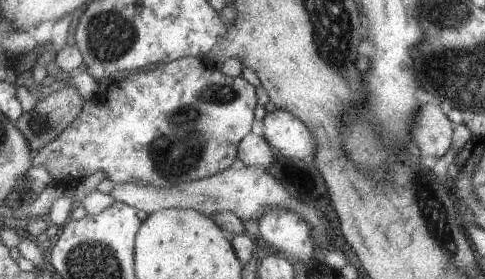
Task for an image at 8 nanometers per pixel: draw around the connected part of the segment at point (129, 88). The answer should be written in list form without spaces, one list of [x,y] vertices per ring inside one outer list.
[[[200,56],[179,58],[169,63],[162,63],[147,69],[133,71],[133,73],[122,74],[105,91],[100,91],[97,96],[84,101],[82,112],[75,118],[75,121],[69,123],[63,130],[63,133],[60,133],[53,141],[50,141],[46,146],[35,152],[33,166],[46,167],[54,177],[55,183],[59,181],[65,181],[65,183],[73,183],[73,181],[81,182],[89,175],[95,175],[95,173],[103,171],[115,184],[128,184],[131,182],[142,186],[165,188],[217,175],[230,168],[237,161],[240,143],[249,133],[258,129],[256,107],[258,106],[257,99],[259,97],[257,97],[257,89],[255,87],[255,85],[251,85],[242,76],[229,77],[221,69],[205,68],[205,63],[203,63]]]

